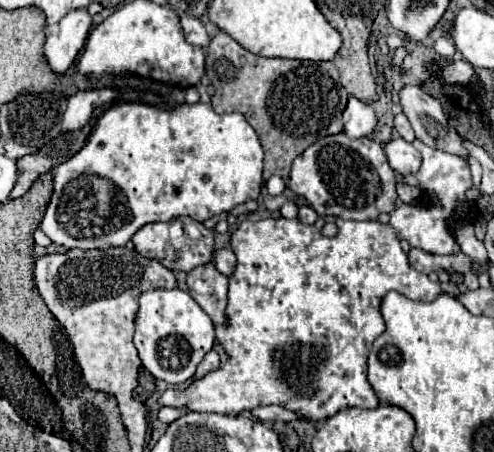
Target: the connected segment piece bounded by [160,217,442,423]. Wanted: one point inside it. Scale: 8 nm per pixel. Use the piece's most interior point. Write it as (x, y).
(303, 310)

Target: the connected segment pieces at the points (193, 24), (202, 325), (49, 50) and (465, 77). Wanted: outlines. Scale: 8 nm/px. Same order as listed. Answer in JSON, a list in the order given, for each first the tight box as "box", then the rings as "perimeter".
[{"box":[180,15,210,47],"perimeter":[[[182,15],[182,17],[180,17],[180,25],[182,25],[184,37],[186,37],[186,41],[188,41],[190,45],[206,47],[206,45],[210,43],[202,19],[198,19],[198,17],[190,17],[190,15]]]},{"box":[134,289,214,385],"perimeter":[[[180,289],[144,291],[138,299],[134,345],[146,371],[170,385],[192,379],[196,367],[214,345],[214,325],[198,303]]]},{"box":[44,9,92,75],"perimeter":[[[76,9],[70,11],[58,23],[56,33],[50,33],[46,37],[44,55],[54,73],[64,75],[70,69],[80,49],[84,47],[90,29],[92,29],[92,17],[86,13],[86,9]]]},{"box":[438,61,474,85],"perimeter":[[[450,61],[442,71],[438,71],[438,75],[442,75],[442,79],[446,79],[446,83],[468,85],[474,71],[468,61]]]}]

